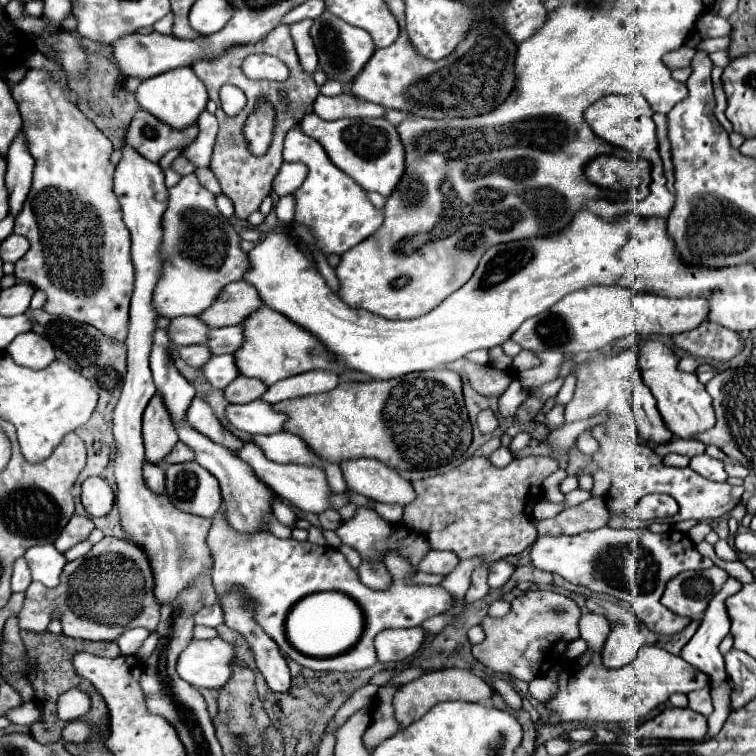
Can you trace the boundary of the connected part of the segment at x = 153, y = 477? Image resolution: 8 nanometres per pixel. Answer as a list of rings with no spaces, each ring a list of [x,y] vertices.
[[[144,463],[144,481],[154,493],[162,495],[164,493],[164,467],[152,467],[152,463]]]

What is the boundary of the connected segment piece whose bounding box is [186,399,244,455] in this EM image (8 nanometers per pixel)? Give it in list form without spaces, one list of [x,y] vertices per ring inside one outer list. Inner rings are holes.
[[[194,399],[192,401],[192,407],[188,409],[188,415],[186,415],[186,421],[188,421],[188,427],[196,429],[198,433],[206,435],[210,441],[214,441],[216,445],[222,445],[226,447],[232,455],[236,455],[240,449],[242,449],[242,441],[236,439],[230,431],[226,431],[220,421],[214,417],[212,409],[208,407],[208,403],[204,403],[202,399]]]

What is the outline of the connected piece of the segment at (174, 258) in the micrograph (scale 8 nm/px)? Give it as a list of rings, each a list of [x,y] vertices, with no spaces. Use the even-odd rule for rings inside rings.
[[[194,173],[182,177],[182,181],[170,189],[168,207],[162,217],[162,229],[164,237],[160,245],[160,255],[164,257],[164,263],[162,263],[162,275],[152,295],[152,307],[158,315],[162,313],[172,313],[174,317],[200,315],[206,307],[212,305],[212,301],[218,297],[224,285],[242,279],[244,271],[248,269],[248,255],[240,249],[240,235],[232,229],[228,219],[222,217],[222,213],[216,209],[214,195],[198,183]]]

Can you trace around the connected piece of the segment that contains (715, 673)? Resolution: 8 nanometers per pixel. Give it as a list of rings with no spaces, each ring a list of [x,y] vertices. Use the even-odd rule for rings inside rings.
[[[728,577],[728,581],[722,585],[722,589],[712,597],[712,601],[708,603],[708,607],[706,607],[706,611],[704,611],[704,615],[702,615],[702,619],[700,619],[700,627],[698,627],[698,631],[694,633],[694,637],[682,647],[682,651],[680,651],[680,657],[684,659],[684,661],[688,661],[690,665],[694,665],[696,669],[700,669],[700,671],[704,671],[708,677],[710,677],[710,683],[712,685],[720,685],[720,683],[724,683],[724,679],[726,679],[726,671],[724,671],[724,659],[722,659],[722,655],[720,655],[720,651],[718,651],[718,645],[720,645],[720,641],[730,633],[730,619],[728,619],[728,611],[726,611],[726,599],[730,597],[730,595],[734,595],[734,593],[738,593],[742,589],[742,583],[736,579],[736,577]]]

